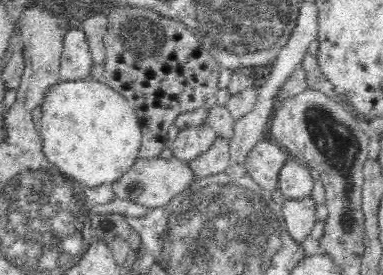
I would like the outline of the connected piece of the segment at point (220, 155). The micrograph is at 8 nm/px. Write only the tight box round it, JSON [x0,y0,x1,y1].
[189,136,231,178]

